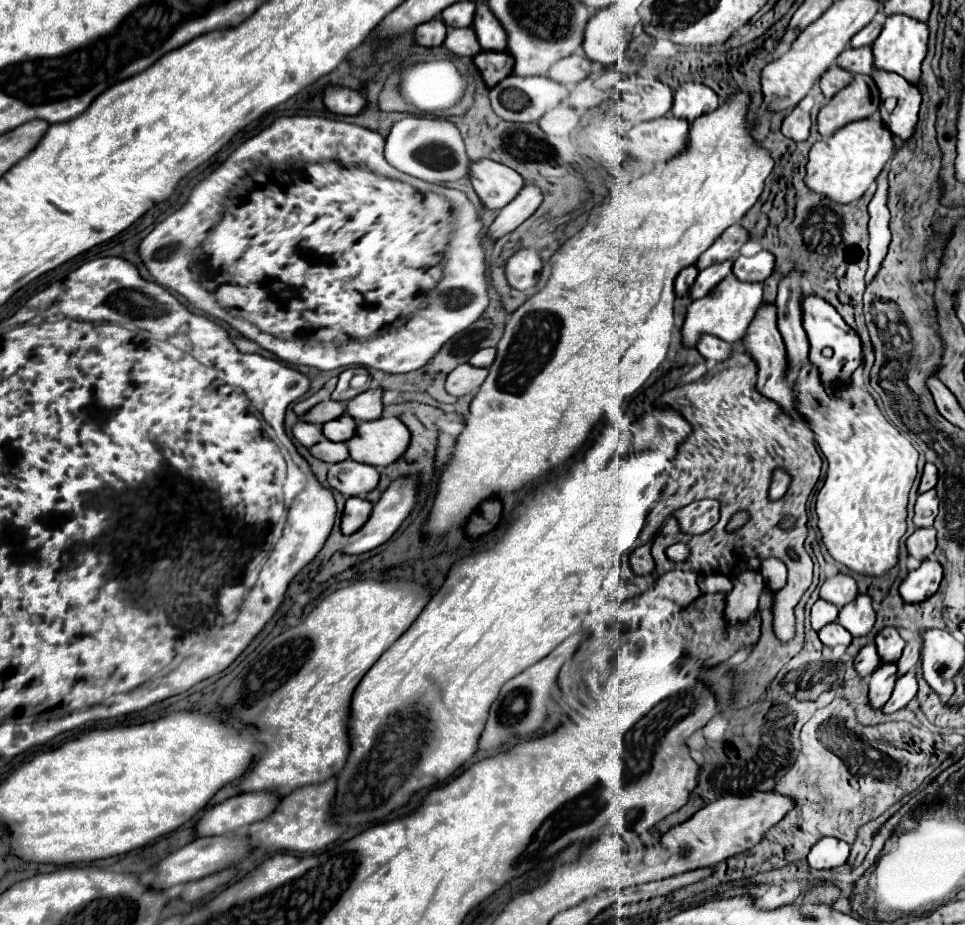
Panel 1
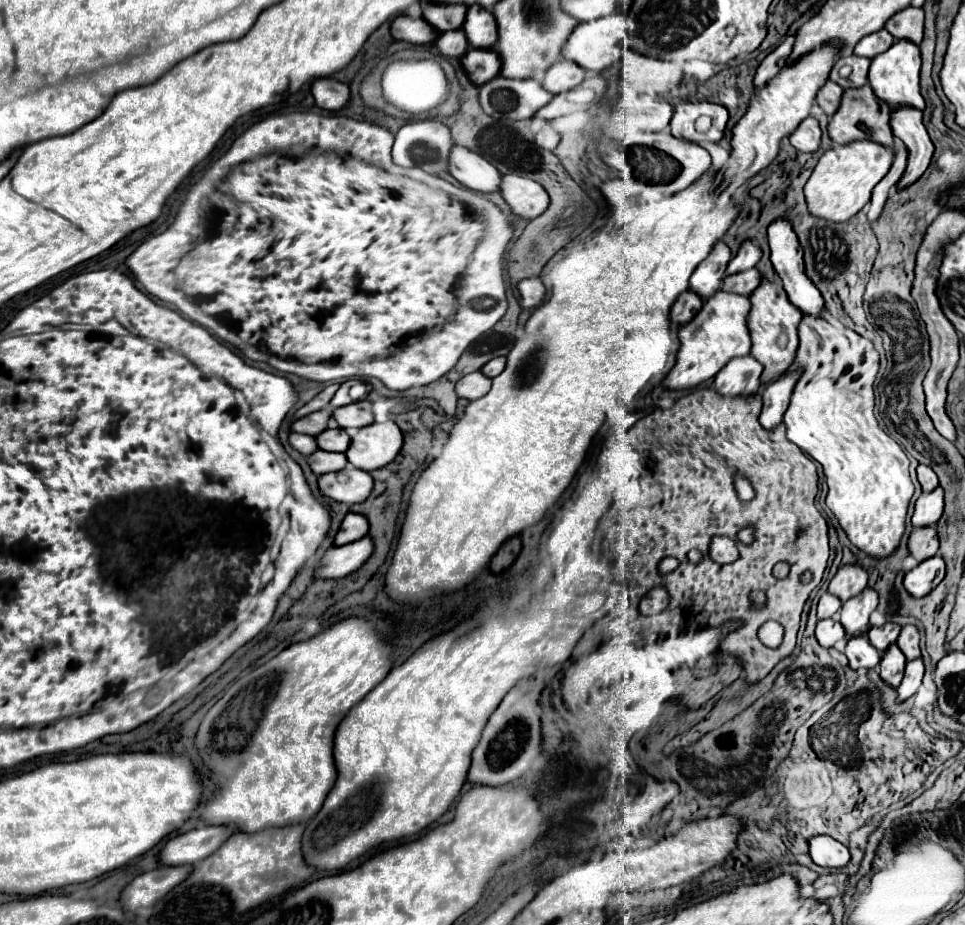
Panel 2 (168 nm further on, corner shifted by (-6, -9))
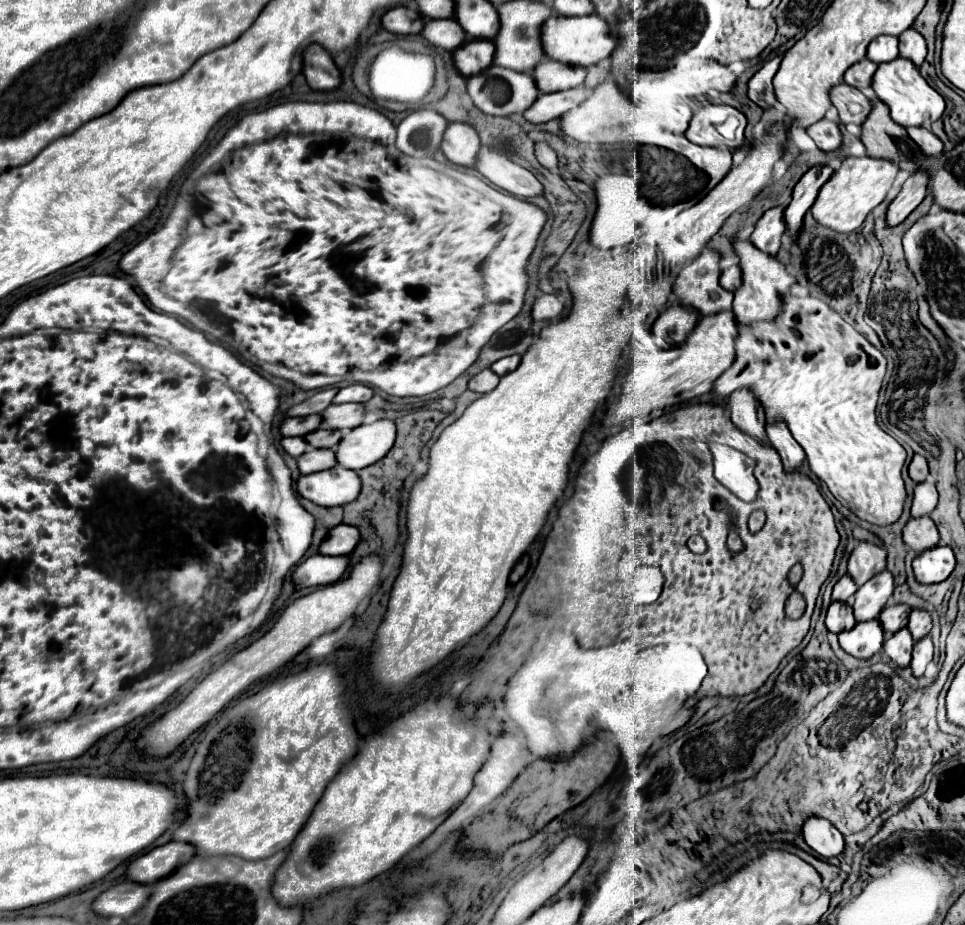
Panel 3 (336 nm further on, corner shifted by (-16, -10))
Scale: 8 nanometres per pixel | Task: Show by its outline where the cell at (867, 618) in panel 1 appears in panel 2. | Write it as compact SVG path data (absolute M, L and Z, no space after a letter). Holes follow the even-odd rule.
M872 587L860 591L854 599L848 599L840 609L840 623L848 635L858 633L868 625L870 613L878 607L878 593Z

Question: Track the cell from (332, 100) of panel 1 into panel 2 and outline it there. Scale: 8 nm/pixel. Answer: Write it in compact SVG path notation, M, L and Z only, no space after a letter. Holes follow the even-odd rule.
M318 77L312 81L310 85L312 97L316 101L316 105L320 109L328 109L328 111L338 111L340 107L344 107L350 99L350 89L346 83L330 79L330 77Z

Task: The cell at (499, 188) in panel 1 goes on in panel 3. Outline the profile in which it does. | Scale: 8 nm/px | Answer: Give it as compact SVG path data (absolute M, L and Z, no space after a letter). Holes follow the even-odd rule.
M448 124L442 144L444 156L464 168L476 168L478 152L480 152L480 138L478 132L468 124Z

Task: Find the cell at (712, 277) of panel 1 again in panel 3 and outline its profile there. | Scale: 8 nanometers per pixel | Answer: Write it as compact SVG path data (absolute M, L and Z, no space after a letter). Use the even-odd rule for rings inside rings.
M784 206L772 208L768 210L758 222L754 232L750 234L750 242L760 248L762 252L776 256L776 252L780 250L780 238L784 234L784 220L782 220L782 210Z

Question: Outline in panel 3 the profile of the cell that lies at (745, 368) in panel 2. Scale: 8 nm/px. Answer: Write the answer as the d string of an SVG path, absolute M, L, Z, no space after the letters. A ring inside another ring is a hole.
M738 388L728 396L728 408L732 422L750 436L756 436L758 440L764 438L764 406L760 406L760 400L756 394L748 388Z

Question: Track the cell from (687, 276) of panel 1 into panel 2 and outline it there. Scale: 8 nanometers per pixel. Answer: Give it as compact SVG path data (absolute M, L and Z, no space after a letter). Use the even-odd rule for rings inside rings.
M684 291L682 295L678 295L674 307L670 309L670 319L678 325L684 325L690 323L690 319L694 319L694 315L700 309L702 309L702 299L692 291Z

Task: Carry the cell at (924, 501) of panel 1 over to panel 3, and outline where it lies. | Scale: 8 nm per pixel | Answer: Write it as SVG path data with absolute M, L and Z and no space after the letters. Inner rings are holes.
M930 478L924 484L916 484L914 500L912 500L912 518L930 516L938 506L938 490L936 482Z

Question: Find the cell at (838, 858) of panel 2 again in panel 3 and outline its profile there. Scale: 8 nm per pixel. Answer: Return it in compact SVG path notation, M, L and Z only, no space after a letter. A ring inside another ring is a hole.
M812 818L804 822L802 836L806 844L822 858L836 858L844 852L844 836L832 824L828 824L828 820Z

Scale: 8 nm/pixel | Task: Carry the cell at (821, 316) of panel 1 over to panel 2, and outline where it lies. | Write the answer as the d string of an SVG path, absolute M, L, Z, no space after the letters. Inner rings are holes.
M784 217L772 221L768 225L768 241L770 241L770 251L772 251L772 265L776 269L776 273L782 277L784 281L784 289L790 297L790 301L802 309L802 313L806 315L820 315L822 307L824 307L824 299L820 295L820 291L814 287L814 283L806 277L804 273L804 261L802 261L802 247L800 247L800 241L792 229L792 223Z

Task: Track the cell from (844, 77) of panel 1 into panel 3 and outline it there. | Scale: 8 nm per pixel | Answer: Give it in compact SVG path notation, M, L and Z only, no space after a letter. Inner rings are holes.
M836 84L832 90L830 90L830 100L832 104L838 108L838 114L840 114L840 122L842 124L848 124L848 122L854 122L854 124L862 124L872 108L870 100L856 88L848 86L848 84ZM850 102L856 102L862 106L862 112L860 114L850 114L848 110L848 104Z

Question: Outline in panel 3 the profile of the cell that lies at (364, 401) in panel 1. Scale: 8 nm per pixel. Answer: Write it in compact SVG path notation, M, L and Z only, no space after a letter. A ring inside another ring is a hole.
M332 404L324 410L324 426L334 430L352 430L362 424L366 414L364 404Z

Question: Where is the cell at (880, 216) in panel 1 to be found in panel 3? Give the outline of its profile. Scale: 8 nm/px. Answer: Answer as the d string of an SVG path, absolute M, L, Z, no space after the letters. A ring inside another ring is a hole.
M922 126L908 128L908 136L920 146L920 150L924 152L924 156L938 156L942 152L940 140L932 132L928 132L926 128L922 128Z

